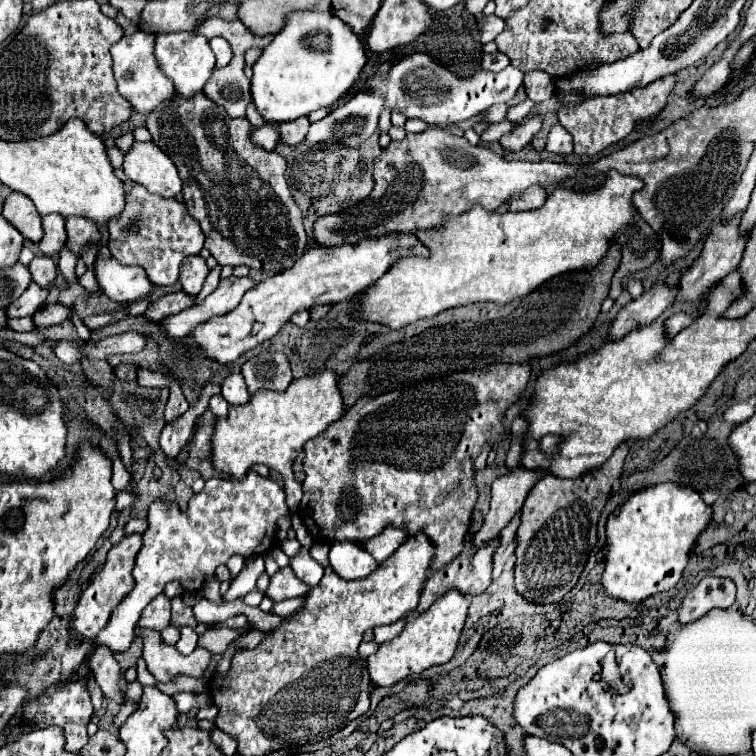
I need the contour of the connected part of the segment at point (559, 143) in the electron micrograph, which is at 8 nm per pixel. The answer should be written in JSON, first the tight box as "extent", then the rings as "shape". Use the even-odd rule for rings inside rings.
{"extent":[547,124,573,154],"shape":[[[555,124],[547,136],[547,152],[555,152],[555,154],[571,154],[573,152],[573,140],[571,134],[565,132],[565,128],[561,124]]]}

